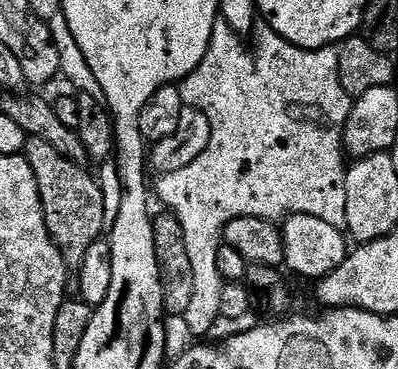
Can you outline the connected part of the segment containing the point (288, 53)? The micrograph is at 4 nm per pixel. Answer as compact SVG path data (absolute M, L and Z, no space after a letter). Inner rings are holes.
M224 21L217 22L203 61L179 84L181 99L186 107L203 112L211 125L211 141L207 149L180 171L181 187L175 191L178 197L191 201L195 207L194 223L181 226L185 230L187 257L191 257L191 273L195 273L195 297L191 297L191 305L183 317L186 329L193 335L207 334L222 318L220 295L227 283L219 273L216 255L223 244L224 229L232 219L250 215L281 221L291 215L310 215L340 228L344 228L347 221L347 162L343 154L343 140L351 96L339 81L338 48L332 46L318 51L304 51L294 43L286 42L267 25L258 26L256 35L257 44L252 55L241 44L242 36L233 31L231 25ZM201 211L205 215L204 221L198 218Z

